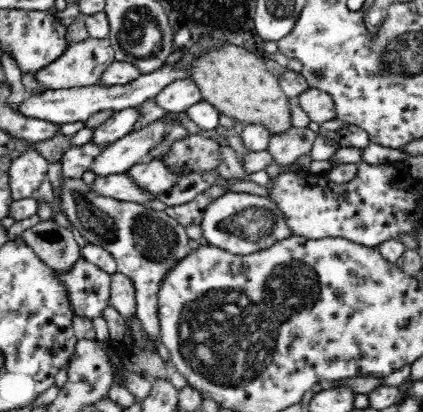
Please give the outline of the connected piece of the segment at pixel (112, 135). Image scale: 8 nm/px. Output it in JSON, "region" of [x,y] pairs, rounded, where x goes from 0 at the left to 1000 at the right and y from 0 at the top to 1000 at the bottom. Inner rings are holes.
{"region":[[[300,260],[272,269],[243,301],[222,311],[215,342],[229,352],[260,352],[305,325],[314,301],[324,296],[324,286],[329,286],[329,265],[324,260]]]}

